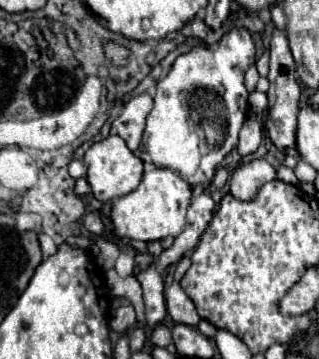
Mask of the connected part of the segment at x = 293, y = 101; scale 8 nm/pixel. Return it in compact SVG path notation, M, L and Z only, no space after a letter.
M275 30L273 38L271 38L271 48L269 48L271 60L269 60L269 112L267 112L267 120L265 120L265 128L267 134L271 138L271 142L279 148L281 154L289 154L299 158L297 146L295 146L295 134L297 134L297 114L299 114L299 98L301 98L301 86L297 80L297 70L295 70L295 60L291 56L285 32Z

